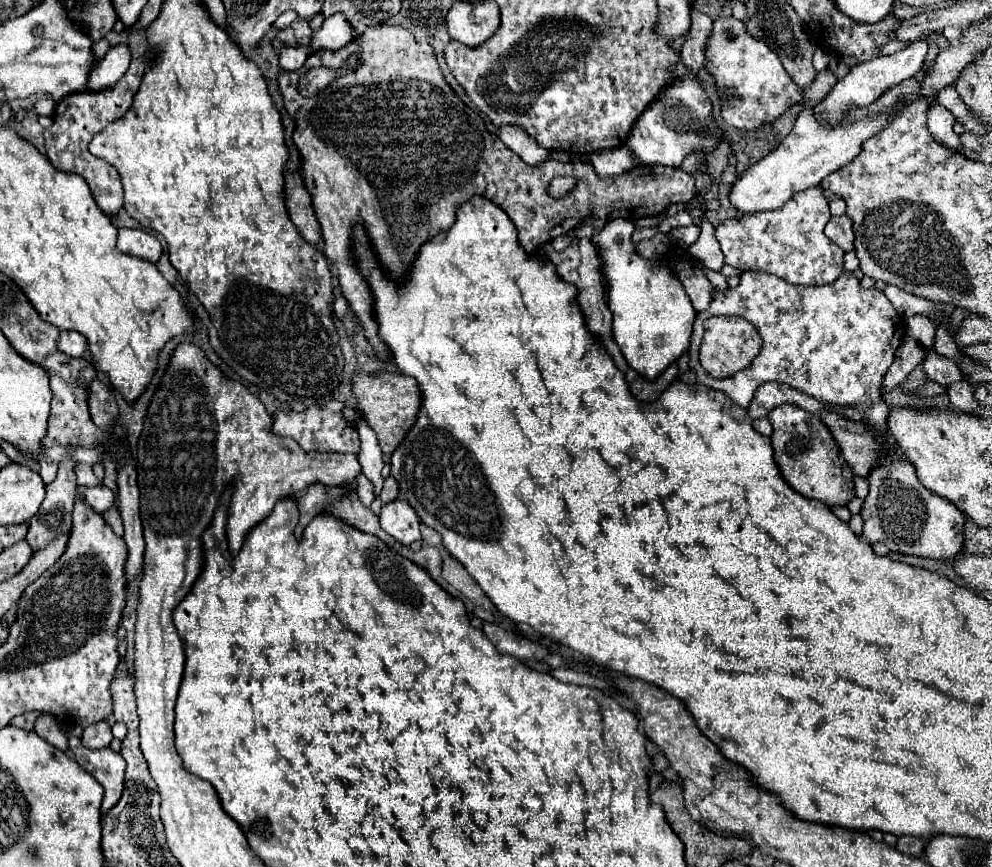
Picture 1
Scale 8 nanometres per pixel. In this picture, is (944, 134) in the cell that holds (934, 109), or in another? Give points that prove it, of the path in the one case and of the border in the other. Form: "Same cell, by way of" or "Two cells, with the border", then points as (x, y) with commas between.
Same cell, by way of (940, 122)

